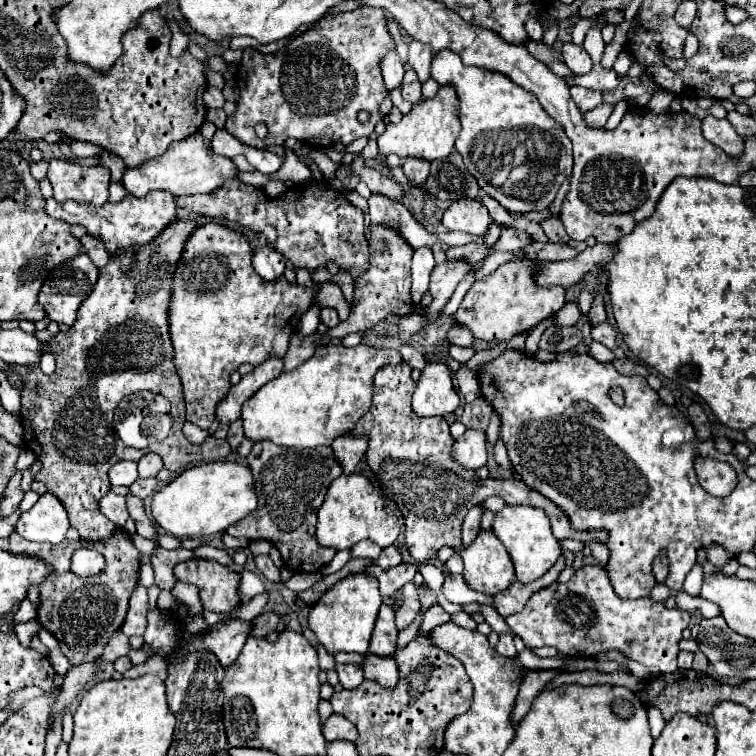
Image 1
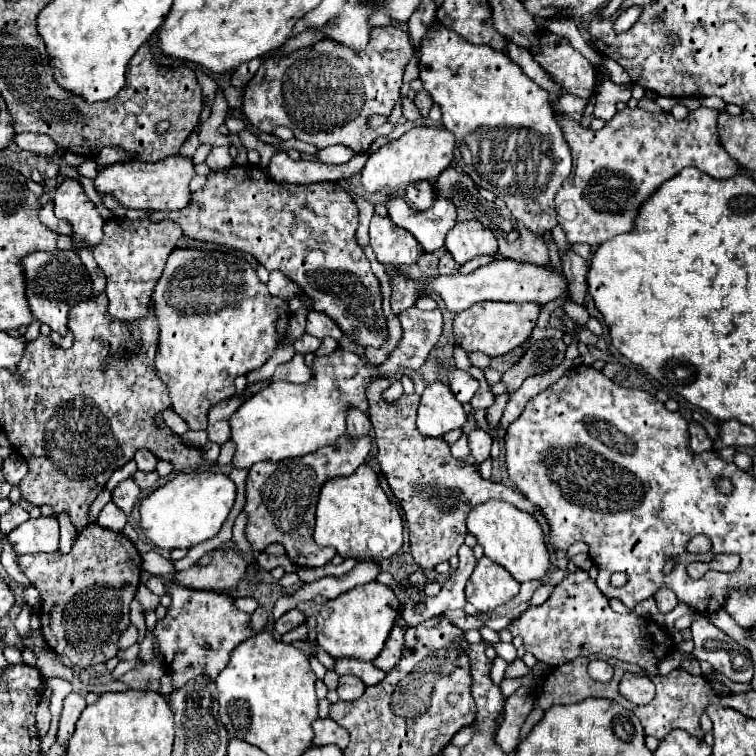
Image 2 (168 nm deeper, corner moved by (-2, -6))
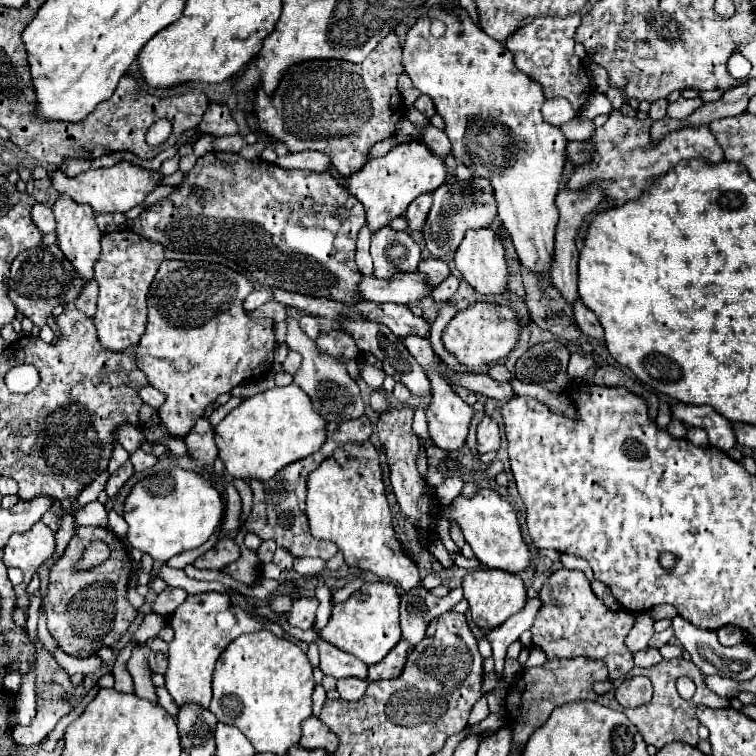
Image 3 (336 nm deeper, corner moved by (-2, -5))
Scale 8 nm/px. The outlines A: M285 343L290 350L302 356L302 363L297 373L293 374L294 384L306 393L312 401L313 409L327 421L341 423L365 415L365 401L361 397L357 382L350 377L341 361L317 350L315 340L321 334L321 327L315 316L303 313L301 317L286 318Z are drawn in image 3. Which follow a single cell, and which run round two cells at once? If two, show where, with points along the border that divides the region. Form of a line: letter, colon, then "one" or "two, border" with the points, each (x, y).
A: two, border (298, 317), (298, 325), (314, 341)

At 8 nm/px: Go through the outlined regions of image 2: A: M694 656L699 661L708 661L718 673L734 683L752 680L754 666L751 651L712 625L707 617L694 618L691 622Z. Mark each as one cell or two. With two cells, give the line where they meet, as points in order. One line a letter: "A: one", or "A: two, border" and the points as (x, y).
A: one

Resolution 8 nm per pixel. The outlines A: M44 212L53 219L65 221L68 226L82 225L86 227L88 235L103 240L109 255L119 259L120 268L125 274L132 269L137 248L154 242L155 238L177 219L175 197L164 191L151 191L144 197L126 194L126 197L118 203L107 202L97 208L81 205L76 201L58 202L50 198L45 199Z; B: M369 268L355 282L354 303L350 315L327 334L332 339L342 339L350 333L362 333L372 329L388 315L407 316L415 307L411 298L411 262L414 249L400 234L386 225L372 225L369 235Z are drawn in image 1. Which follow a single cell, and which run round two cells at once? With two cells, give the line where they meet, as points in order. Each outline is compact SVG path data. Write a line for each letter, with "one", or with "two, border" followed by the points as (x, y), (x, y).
A: one
B: one

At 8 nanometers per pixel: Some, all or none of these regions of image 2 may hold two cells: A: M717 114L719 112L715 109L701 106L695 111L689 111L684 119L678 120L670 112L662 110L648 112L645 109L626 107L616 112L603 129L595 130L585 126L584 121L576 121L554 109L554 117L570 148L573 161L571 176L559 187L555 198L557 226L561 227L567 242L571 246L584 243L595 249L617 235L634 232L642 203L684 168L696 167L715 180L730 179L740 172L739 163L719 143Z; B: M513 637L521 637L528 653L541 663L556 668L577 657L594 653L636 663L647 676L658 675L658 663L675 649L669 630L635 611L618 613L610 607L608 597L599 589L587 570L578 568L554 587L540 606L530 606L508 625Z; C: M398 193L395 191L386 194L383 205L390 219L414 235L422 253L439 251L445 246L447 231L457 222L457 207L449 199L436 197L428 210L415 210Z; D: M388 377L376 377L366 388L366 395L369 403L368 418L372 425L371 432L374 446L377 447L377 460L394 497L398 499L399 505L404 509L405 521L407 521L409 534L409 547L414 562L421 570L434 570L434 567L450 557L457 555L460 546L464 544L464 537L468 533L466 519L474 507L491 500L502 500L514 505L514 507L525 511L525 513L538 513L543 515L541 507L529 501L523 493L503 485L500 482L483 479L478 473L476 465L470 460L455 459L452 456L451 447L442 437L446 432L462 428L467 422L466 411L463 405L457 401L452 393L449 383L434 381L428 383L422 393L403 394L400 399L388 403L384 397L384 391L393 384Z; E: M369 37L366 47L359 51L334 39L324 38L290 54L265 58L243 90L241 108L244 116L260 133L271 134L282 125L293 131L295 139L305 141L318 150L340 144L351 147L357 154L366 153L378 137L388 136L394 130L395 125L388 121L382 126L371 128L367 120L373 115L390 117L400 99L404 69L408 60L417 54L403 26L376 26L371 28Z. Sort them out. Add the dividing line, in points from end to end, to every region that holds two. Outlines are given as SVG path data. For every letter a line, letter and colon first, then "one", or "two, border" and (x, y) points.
A: one
B: one
C: one
D: two, border (421, 395), (416, 410), (417, 428), (427, 436), (441, 437)
E: one

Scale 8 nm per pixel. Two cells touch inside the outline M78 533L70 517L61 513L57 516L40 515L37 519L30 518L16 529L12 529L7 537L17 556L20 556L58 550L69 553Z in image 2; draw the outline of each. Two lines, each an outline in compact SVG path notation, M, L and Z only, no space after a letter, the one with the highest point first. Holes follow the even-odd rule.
M66 513L57 515L59 522L59 550L62 553L69 553L73 548L75 538L78 538L79 531L72 525L72 520Z
M55 515L28 519L7 534L17 556L59 550L59 522Z

